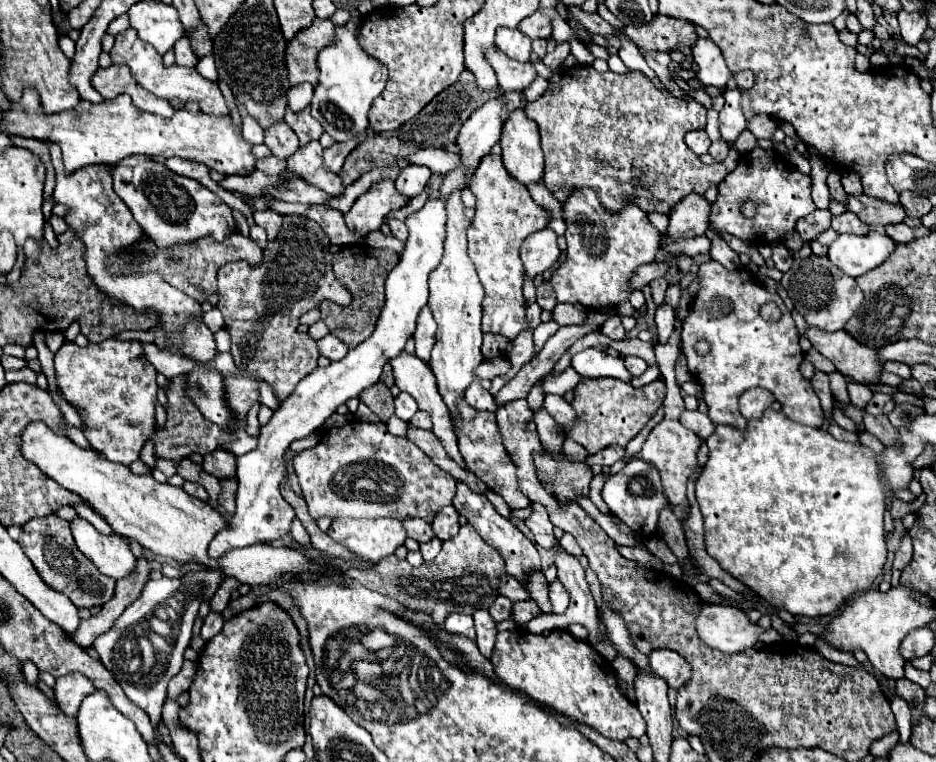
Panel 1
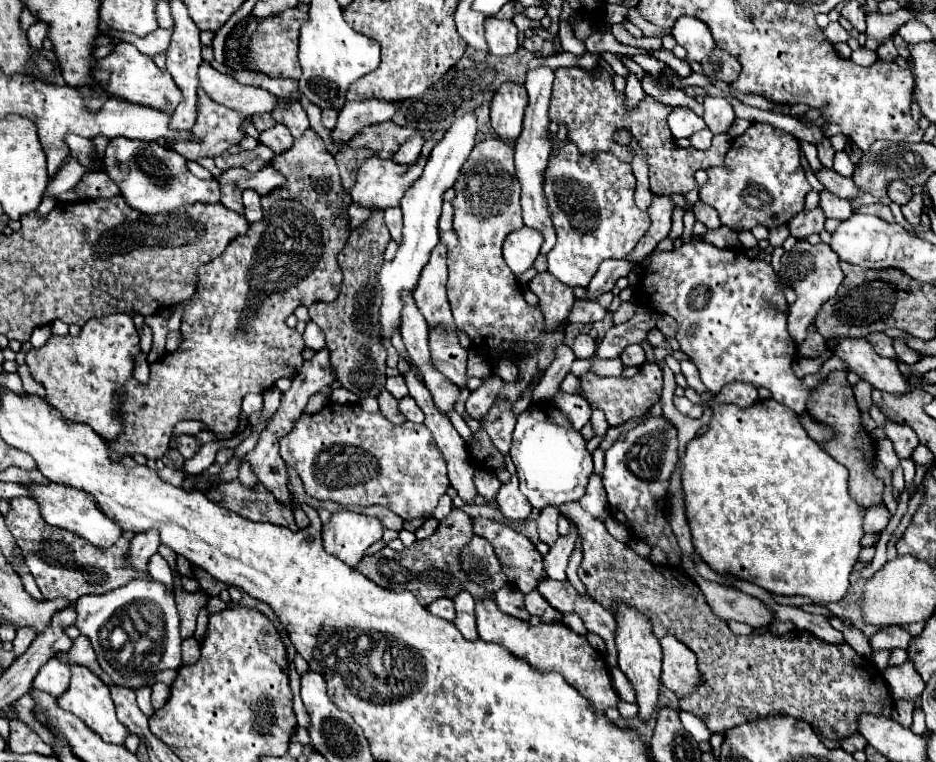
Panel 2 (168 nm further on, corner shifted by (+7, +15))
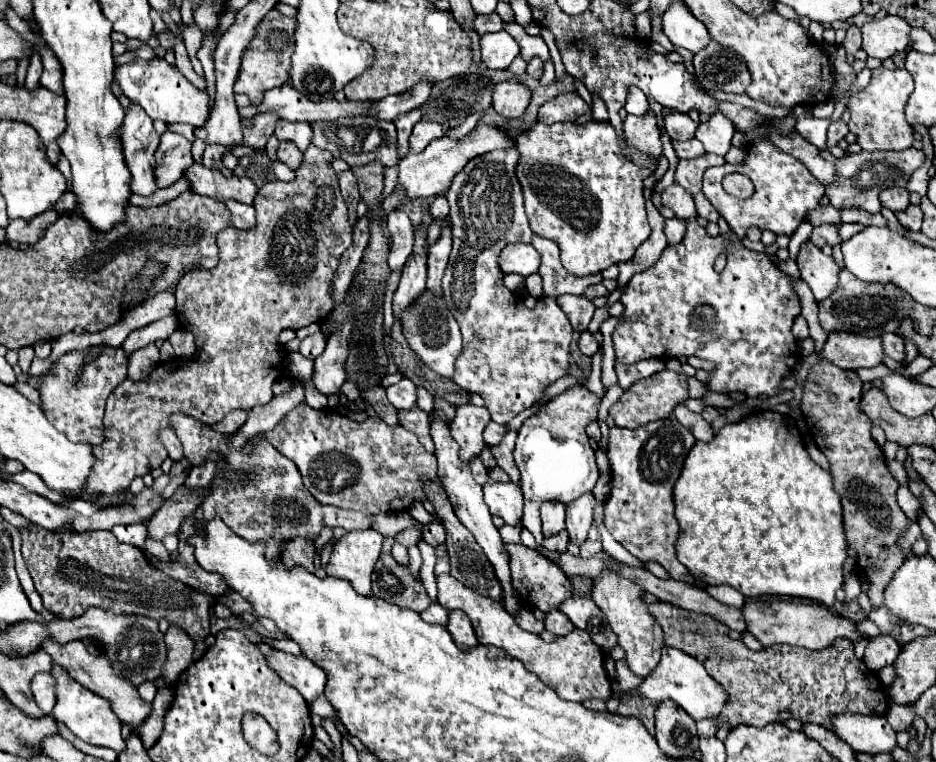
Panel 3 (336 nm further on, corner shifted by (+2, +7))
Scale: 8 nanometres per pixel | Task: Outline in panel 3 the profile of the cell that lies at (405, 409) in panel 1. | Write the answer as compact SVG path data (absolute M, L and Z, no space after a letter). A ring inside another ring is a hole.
M402 377L400 383L390 385L386 393L396 409L410 409L416 405L416 385L406 377Z

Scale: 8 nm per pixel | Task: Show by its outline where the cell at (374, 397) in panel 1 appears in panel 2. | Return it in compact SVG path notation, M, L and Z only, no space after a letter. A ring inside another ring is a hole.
M375 209L365 223L351 231L345 249L337 257L343 271L339 297L331 303L319 301L309 307L311 321L315 321L327 337L327 347L331 349L331 365L337 373L337 381L357 397L377 397L385 387L387 351L383 347L383 337L379 337L381 289L377 273L383 265L383 251L389 241L391 237L383 223L383 211Z

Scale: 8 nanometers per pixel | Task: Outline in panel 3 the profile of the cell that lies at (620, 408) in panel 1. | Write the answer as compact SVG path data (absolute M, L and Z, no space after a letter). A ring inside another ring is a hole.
M660 371L656 375L650 375L648 379L636 381L630 389L624 391L624 395L610 407L610 415L616 421L618 427L626 429L636 429L642 427L650 421L666 419L674 411L676 405L684 403L688 399L688 389L686 389L686 375L684 373L674 373L674 371Z

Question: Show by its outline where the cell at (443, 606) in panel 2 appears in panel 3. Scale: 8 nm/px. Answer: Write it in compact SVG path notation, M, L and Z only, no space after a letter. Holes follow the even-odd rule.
M432 603L424 613L420 613L422 615L422 619L426 621L426 623L438 623L438 625L446 625L448 623L448 609L444 609L442 605L438 605L438 603Z

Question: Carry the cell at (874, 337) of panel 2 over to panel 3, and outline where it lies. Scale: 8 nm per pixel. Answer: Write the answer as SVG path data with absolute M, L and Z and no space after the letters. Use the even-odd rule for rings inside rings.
M830 333L824 343L822 353L812 353L800 357L800 365L794 369L798 383L804 383L812 365L828 361L840 369L858 369L858 367L876 367L882 365L884 347L880 337L860 337L854 333Z

